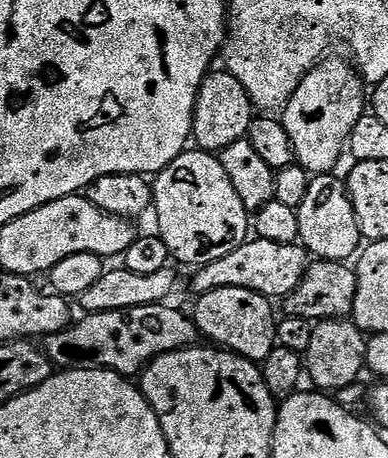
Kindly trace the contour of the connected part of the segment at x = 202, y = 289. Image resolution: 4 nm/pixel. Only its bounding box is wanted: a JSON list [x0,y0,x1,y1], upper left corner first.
[193,237,310,300]

